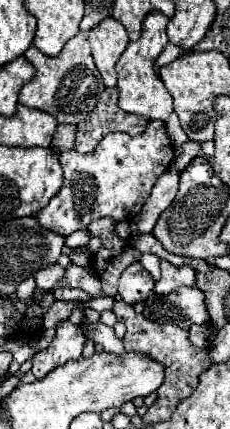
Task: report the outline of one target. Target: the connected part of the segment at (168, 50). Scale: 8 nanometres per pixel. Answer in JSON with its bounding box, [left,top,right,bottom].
[155,43,185,74]

